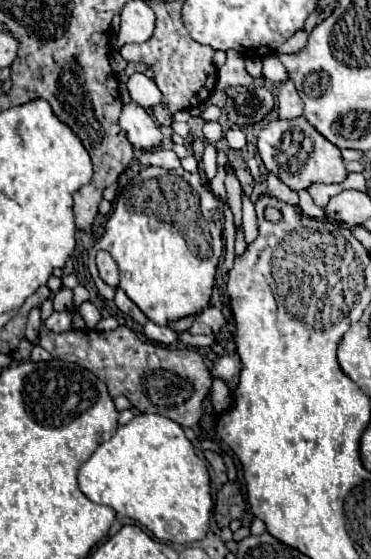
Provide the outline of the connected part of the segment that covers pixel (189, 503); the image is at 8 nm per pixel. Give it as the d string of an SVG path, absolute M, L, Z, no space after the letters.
M135 415L131 423L119 427L115 435L101 443L93 455L79 469L79 489L93 503L115 509L119 517L129 517L149 529L159 541L169 543L195 543L209 531L211 521L211 487L205 463L195 455L191 441L185 437L179 423L163 415Z

